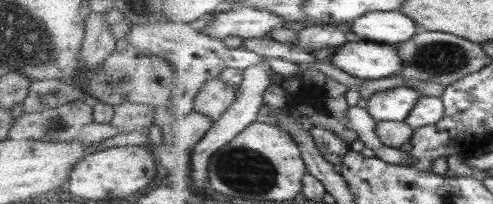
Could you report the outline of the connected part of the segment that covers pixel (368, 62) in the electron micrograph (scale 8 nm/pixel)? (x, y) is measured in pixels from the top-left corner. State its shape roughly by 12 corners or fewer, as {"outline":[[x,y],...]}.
{"outline":[[359,40],[329,60],[359,79],[398,75],[394,46]]}

